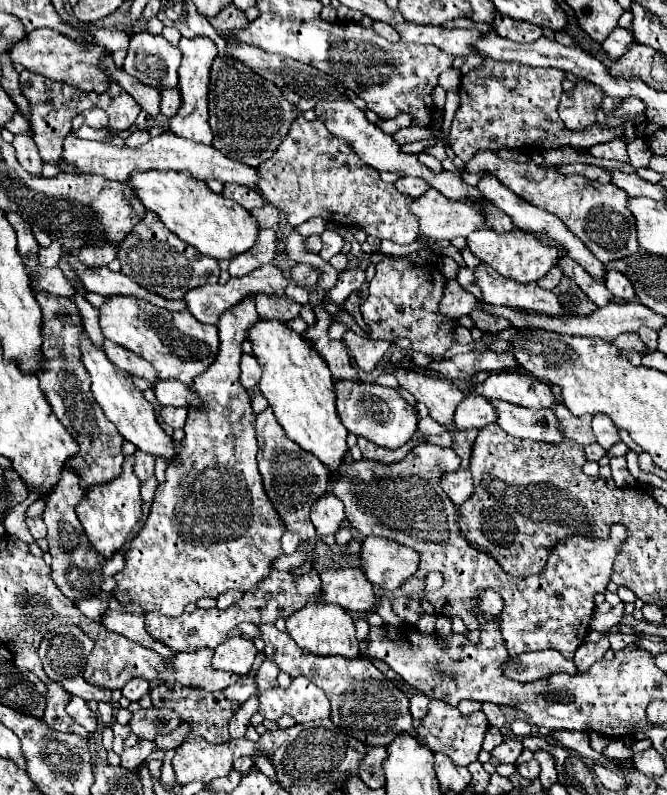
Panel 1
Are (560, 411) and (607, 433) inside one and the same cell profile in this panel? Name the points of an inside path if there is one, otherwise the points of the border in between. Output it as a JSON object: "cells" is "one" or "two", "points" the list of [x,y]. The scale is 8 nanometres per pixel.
{"cells":"two","points":[[593,415],[591,425],[593,435],[596,437],[596,443]]}

